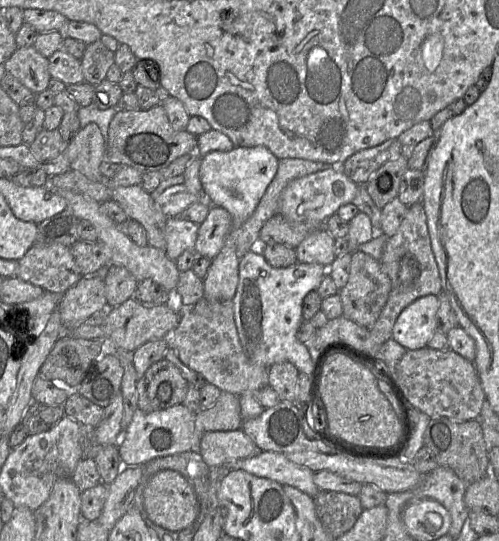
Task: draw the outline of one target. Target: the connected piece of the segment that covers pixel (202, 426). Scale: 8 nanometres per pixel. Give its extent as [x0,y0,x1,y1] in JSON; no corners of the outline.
[195,392,243,432]

